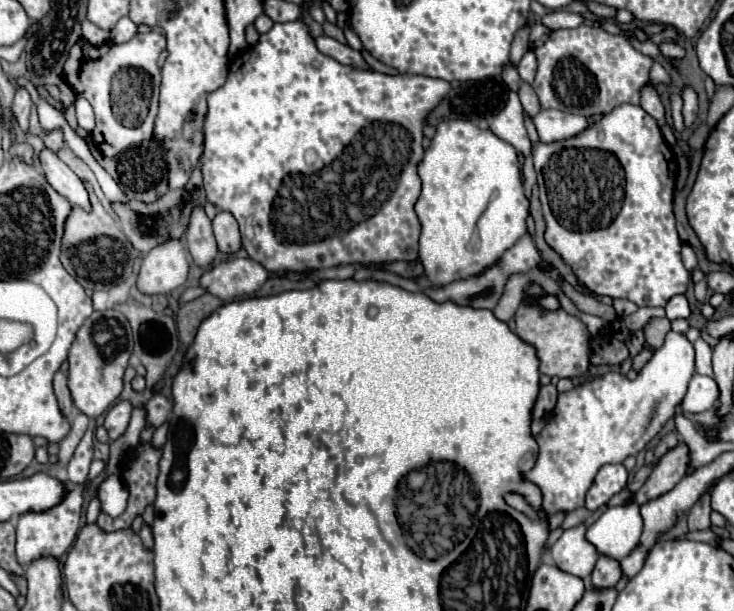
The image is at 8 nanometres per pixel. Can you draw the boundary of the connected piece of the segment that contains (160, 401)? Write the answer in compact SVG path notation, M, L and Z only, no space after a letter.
M154 395L154 397L150 397L150 401L146 403L144 409L146 409L146 425L160 427L172 409L172 403L162 395Z

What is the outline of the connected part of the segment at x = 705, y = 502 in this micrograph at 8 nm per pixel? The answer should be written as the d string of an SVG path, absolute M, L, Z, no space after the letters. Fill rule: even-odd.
M712 487L706 489L706 493L698 499L698 503L686 513L688 515L688 529L698 531L698 529L710 529L710 491Z

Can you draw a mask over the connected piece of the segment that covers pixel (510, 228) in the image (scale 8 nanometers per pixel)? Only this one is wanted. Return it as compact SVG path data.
M468 119L442 121L418 163L418 177L422 179L422 191L414 205L420 219L420 261L426 277L444 287L452 281L460 281L482 273L488 265L496 263L510 245L514 245L526 233L528 199L520 181L520 163L516 149L496 137L490 129L480 129Z

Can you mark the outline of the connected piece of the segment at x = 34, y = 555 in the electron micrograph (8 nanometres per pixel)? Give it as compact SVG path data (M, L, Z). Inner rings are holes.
M66 481L66 497L60 505L56 505L50 511L44 513L26 513L20 515L18 525L16 525L16 559L22 567L30 565L32 561L40 559L40 557L56 557L60 559L70 545L74 543L78 529L80 529L80 513L82 513L82 503L84 503L84 495L82 495L82 485L74 485L70 481Z

